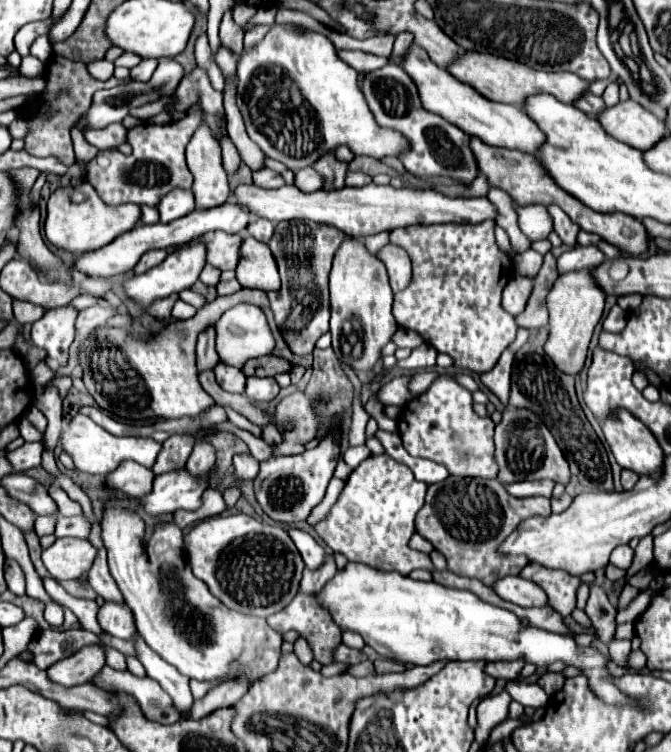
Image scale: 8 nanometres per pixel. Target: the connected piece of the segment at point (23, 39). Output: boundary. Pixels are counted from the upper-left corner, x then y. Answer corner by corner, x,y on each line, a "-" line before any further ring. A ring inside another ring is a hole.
46,19
46,21
38,21
38,23
26,23
26,27
22,27
18,33
16,33
16,51
26,57
28,55
28,49
32,45
32,41
38,37
38,33
48,33
48,27
52,27
54,23
58,23
60,19

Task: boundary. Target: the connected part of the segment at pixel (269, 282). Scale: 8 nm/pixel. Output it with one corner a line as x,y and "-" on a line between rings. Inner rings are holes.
246,235
240,249
240,263
236,267
236,277
242,287
254,287
262,291
280,289
280,277
276,261
266,243
256,241

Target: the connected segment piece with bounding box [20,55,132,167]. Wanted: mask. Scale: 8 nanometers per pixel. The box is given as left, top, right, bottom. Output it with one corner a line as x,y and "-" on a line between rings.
54,55
44,69
44,79
46,79
46,87
42,93
38,93
38,99
30,101
26,107
20,109
20,115
28,115
30,119
30,131
24,137
24,151
28,151
34,157
56,157
60,159
64,165
74,165
74,151
72,151
72,141
70,141
70,129
72,125
78,121
78,117
82,113
86,113
86,109
92,103
92,95
96,93
96,89
110,89
110,87
118,87
118,85
126,85
132,81
132,77
128,77
126,81
118,81
116,77
110,77
106,81
98,81
94,79
86,65
80,61
70,61
66,57
58,57

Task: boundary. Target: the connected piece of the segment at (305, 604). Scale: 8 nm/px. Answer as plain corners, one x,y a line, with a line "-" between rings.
298,593
294,597
294,601
290,605
286,605
286,609
282,609
282,613
274,613
268,619
268,625
272,629
276,629
278,633
286,633
286,631
298,631
300,637
304,637
314,653
314,659
322,665
330,665
334,663
334,649
342,643
342,631
338,629
338,625
330,619
328,611
322,609
318,605
318,601
312,595
306,593

